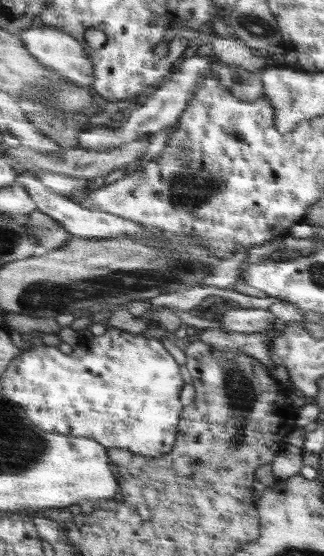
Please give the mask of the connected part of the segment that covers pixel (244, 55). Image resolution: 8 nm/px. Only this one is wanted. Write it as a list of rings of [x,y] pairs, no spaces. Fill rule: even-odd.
[[[216,35],[210,42],[204,44],[197,43],[196,55],[201,56],[215,56],[226,64],[235,64],[244,71],[261,71],[265,65],[265,53],[258,53],[255,57],[255,52],[248,48],[242,40],[225,38]]]

